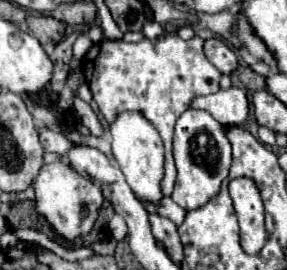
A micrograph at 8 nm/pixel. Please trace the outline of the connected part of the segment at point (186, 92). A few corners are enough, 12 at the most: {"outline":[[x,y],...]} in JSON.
{"outline":[[200,37],[94,43],[82,61],[108,123],[140,111],[166,147],[172,133],[222,73]]}

